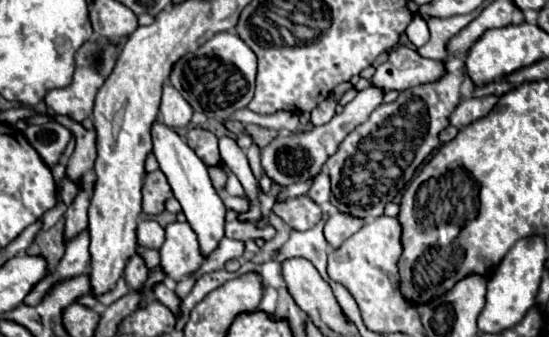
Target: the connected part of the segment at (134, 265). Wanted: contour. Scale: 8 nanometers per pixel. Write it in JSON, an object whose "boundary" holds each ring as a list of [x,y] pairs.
{"boundary":[[[138,252],[132,258],[128,258],[128,264],[124,268],[124,278],[132,288],[140,288],[146,282],[148,268],[146,268],[144,258]]]}

